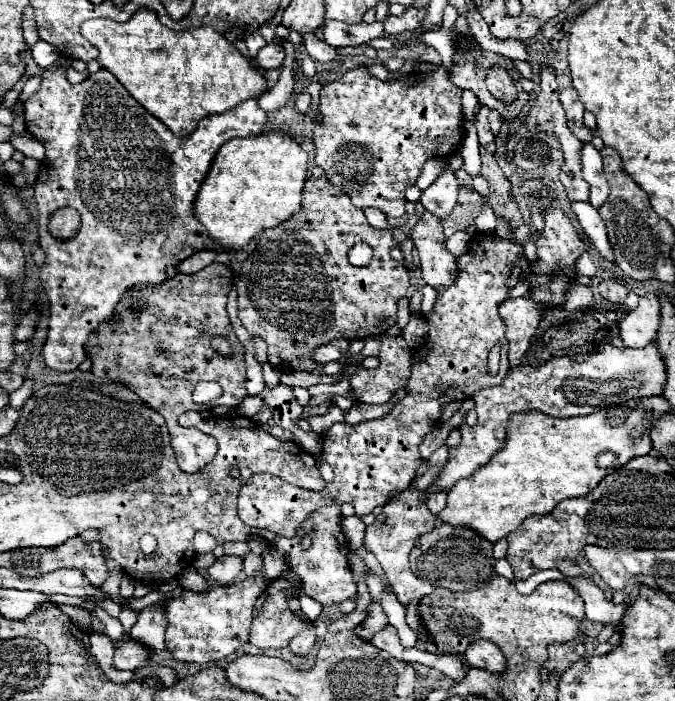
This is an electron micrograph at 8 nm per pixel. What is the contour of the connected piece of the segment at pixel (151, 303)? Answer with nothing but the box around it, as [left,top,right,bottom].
[84,263,248,473]

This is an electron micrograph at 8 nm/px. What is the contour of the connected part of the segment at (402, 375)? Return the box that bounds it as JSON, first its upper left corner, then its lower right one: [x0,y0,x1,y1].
[350,339,412,405]

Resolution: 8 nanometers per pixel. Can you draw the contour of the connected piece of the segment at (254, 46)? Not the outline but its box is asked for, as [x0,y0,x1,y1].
[244,31,264,57]

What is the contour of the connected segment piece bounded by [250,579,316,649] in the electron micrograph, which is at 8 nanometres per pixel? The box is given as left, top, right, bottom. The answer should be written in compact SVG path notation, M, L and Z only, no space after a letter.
M286 579L272 581L260 599L256 601L254 621L250 627L250 643L260 649L280 649L288 647L290 639L306 627L316 627L314 621L302 621L288 609L288 599L282 589L292 589L292 583Z

